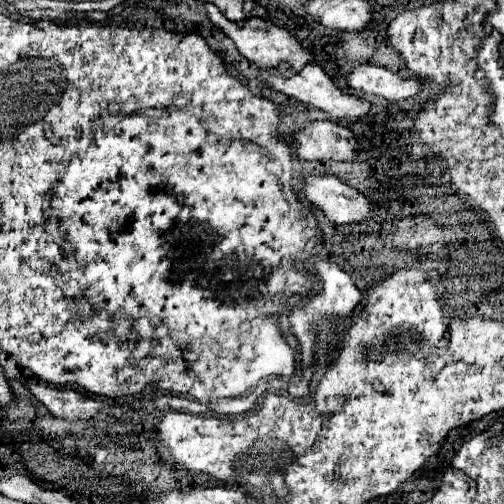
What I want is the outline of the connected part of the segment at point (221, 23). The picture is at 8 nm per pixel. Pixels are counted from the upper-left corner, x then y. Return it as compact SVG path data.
M205 4L205 10L211 18L211 22L215 26L219 26L237 46L237 50L253 64L257 64L261 70L269 70L273 74L279 74L279 64L289 64L289 74L295 74L299 72L301 68L305 68L309 62L315 62L313 56L285 30L285 28L279 28L271 22L265 22L261 18L249 18L249 20L241 20L241 22L231 22L227 20L217 6L213 4Z

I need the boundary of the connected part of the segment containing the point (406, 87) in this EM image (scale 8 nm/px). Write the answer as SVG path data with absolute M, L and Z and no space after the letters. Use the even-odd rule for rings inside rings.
M357 64L347 76L347 80L353 90L377 94L387 98L389 102L399 102L421 92L421 84L417 78L403 78L381 66Z

